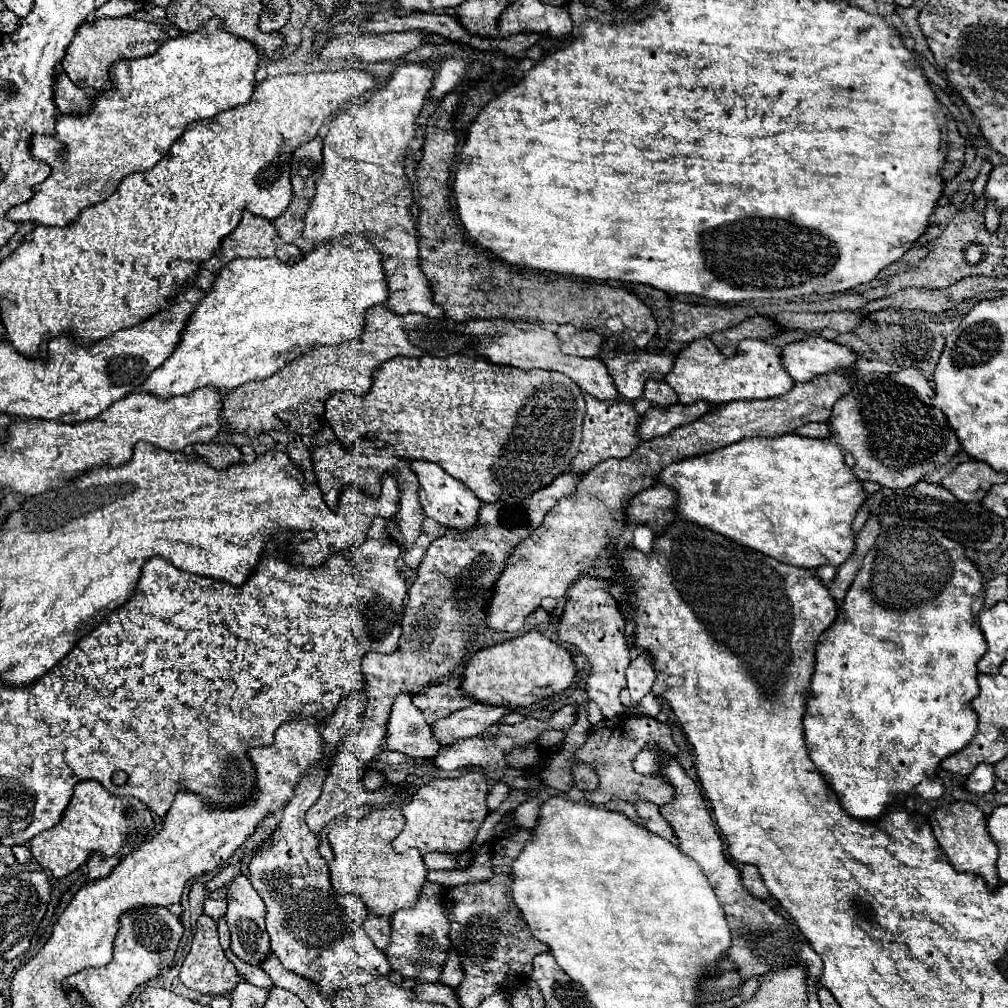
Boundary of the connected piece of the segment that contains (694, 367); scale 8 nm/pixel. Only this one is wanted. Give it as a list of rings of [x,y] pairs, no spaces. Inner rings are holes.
[[[709,337],[689,343],[677,353],[673,369],[665,375],[665,381],[677,393],[681,405],[693,405],[705,401],[711,405],[723,405],[729,401],[769,399],[787,393],[795,381],[781,365],[779,347],[773,347],[759,339],[745,339],[739,343],[733,357],[725,357]]]

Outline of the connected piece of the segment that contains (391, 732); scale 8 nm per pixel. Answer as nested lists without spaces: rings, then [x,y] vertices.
[[[399,695],[393,703],[385,747],[403,751],[413,759],[435,757],[441,749],[441,745],[431,733],[429,723],[425,721],[423,713],[415,709],[409,695]]]

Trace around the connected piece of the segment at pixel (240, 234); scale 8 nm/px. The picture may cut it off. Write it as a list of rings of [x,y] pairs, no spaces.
[[[243,211],[243,217],[241,217],[237,229],[231,231],[227,237],[223,237],[221,247],[213,253],[211,259],[203,261],[201,267],[203,267],[203,269],[209,269],[209,271],[213,271],[213,273],[217,273],[223,265],[227,265],[229,261],[233,261],[233,259],[237,259],[237,257],[277,257],[277,259],[283,261],[283,263],[289,263],[289,261],[291,261],[291,263],[297,263],[303,255],[301,255],[299,247],[289,245],[289,243],[283,243],[283,241],[279,239],[279,235],[277,235],[275,227],[271,225],[271,221],[267,221],[267,219],[263,219],[263,217],[257,217],[257,215],[251,215],[249,211]]]

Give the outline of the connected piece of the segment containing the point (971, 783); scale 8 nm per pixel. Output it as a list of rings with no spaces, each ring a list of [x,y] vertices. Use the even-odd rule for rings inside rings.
[[[979,765],[967,777],[967,791],[971,791],[971,793],[987,793],[987,791],[993,789],[993,783],[995,783],[993,765]]]

